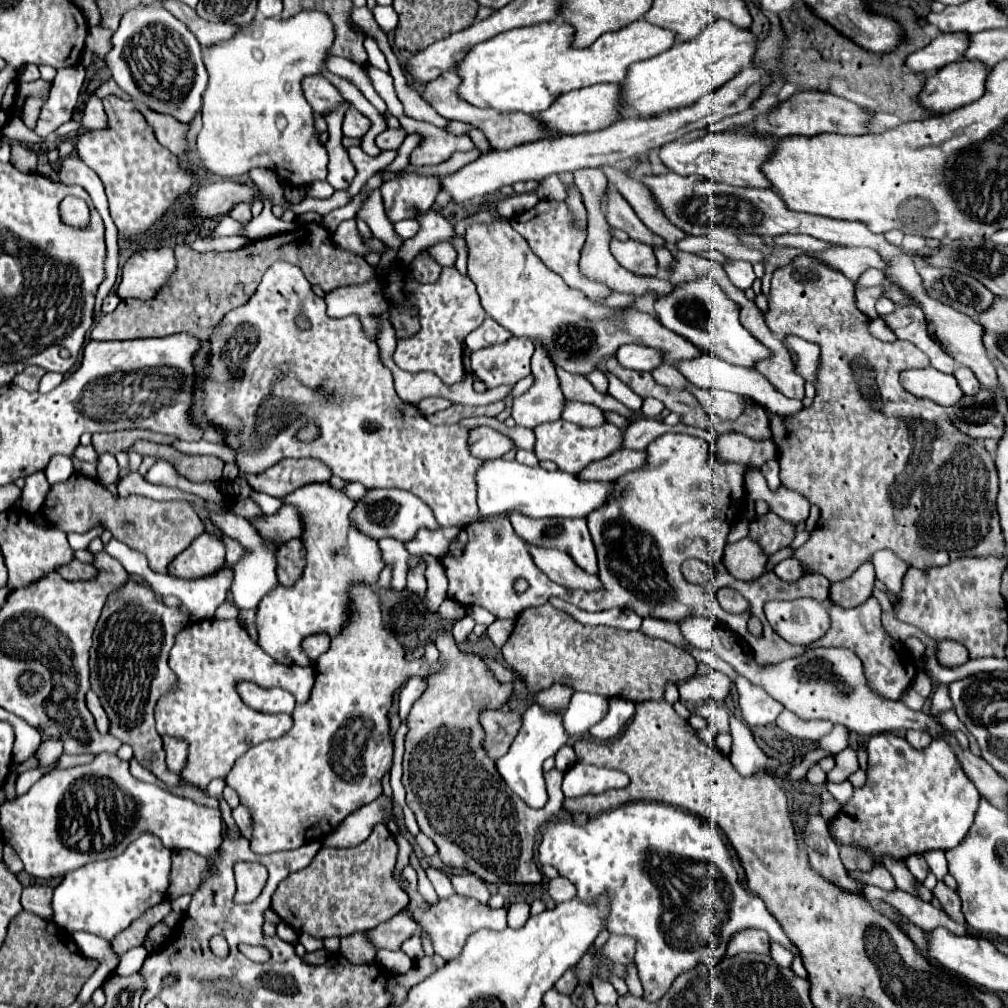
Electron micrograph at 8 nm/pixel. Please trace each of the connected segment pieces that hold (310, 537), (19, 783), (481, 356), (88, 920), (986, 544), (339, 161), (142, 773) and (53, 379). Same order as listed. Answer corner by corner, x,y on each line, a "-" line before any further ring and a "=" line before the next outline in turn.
314,482
314,484
306,484
298,490
294,490
292,494
282,498
284,504
292,504
298,508
300,520
302,520
302,544
306,548
306,568
302,572
302,576
294,582
292,588
288,586
274,586
258,604
256,608
256,630
258,630
258,646
272,656
276,662
286,664
286,666
310,666
310,660
302,648
302,640
314,634
326,634
330,638
336,638
338,634
342,634
342,630
350,624
350,616
352,612
352,588
354,586
372,586
378,582
380,570
384,568
384,560
382,560
382,552
378,548
378,540
370,538
368,534
360,532
354,522
350,520
352,510
356,508
356,500
348,498
342,490
332,488
328,482
=
30,768
30,770
22,772
22,774
18,776
18,780
16,780
16,794
18,794
18,796
26,794
26,790
30,790
30,786
32,786
34,782
38,782
38,778
40,778
40,770
38,770
38,768
=
512,336
504,344
494,344
472,352
470,368
476,378
486,382
488,388
500,384
516,384
530,374
530,358
534,342
530,338
=
142,834
134,840
120,856
88,862
64,876
54,888
52,896
52,920
66,932
84,930
100,938
112,940
116,934
126,930
134,918
138,918
150,906
166,898
168,872
170,872
170,850
162,846
152,834
=
808,254
796,256
790,264
774,270
768,304
770,310
764,318
774,334
796,334
820,346
816,398
812,406
804,408
802,414
794,414
794,418
770,414
782,484
798,490
820,506
816,530
810,534
808,542
794,552
806,566
806,572
818,572
830,582
836,582
852,576
864,560
882,548
894,550
910,566
922,570
944,566
966,556
1004,558
1006,542
996,510
998,472
994,458
984,448
982,440
950,424
942,406
918,398
900,386
900,372
930,366
928,356
912,342
896,340
886,344
870,336
866,316
856,310
854,282
=
344,102
342,106
338,104
332,112
328,112
324,116
326,124
328,124
328,142
326,142
326,150
328,150
328,182
340,190
346,188
352,178
356,176
356,168
348,156
348,150
342,146
342,118
346,114
346,110
350,108
350,102
=
132,758
132,760
130,760
130,772
132,772
132,776
134,776
134,778
138,778
138,780
142,780
142,782
152,782
152,784
158,784
160,788
168,790
168,788
166,788
166,786
162,786
162,784
160,784
160,782
158,782
158,780
156,780
156,778
154,778
154,776
152,776
144,766
142,766
142,764
138,764
138,760
136,760
136,758
=
46,372
44,374
44,378
42,378
42,382
40,382
40,392
50,392
52,388
56,388
60,382
62,382
62,374
60,372

